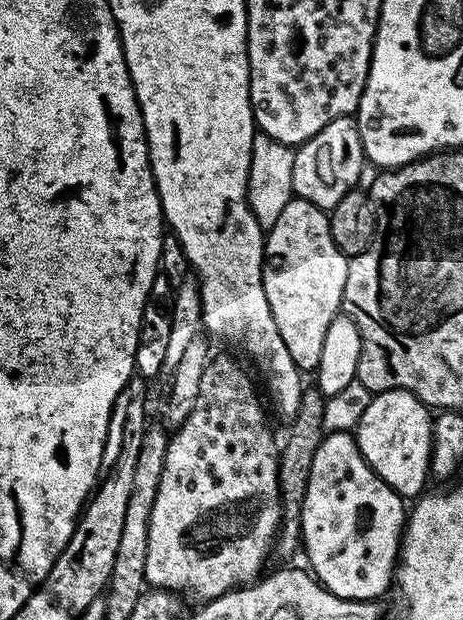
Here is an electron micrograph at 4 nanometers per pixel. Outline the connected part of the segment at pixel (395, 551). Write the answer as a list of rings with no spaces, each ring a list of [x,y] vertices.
[[[327,433],[313,455],[301,515],[301,549],[304,554],[307,552],[306,564],[315,580],[341,599],[373,601],[382,598],[382,593],[390,585],[392,588],[397,577],[404,528],[404,498],[383,482],[373,467],[369,467],[354,436],[351,433]]]

